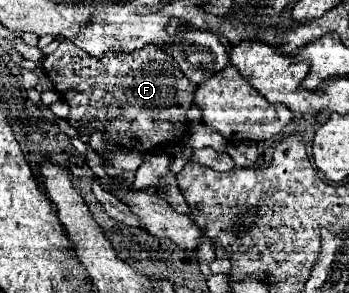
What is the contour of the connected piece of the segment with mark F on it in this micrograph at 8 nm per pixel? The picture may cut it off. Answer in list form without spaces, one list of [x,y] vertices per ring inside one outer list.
[[[62,41],[52,55],[44,57],[42,65],[56,91],[72,107],[66,119],[74,127],[86,127],[90,131],[96,129],[108,131],[104,135],[110,137],[114,145],[120,145],[124,149],[136,147],[142,153],[148,153],[166,143],[180,143],[182,137],[188,133],[188,125],[184,123],[186,123],[186,111],[194,103],[196,85],[182,75],[172,55],[168,55],[162,49],[156,49],[154,45],[146,45],[144,49],[138,49],[134,53],[106,53],[106,57],[102,59],[94,59],[82,49],[78,49],[72,41]]]

